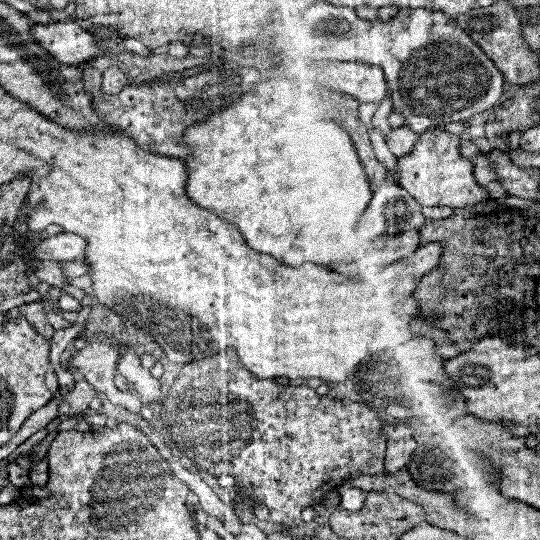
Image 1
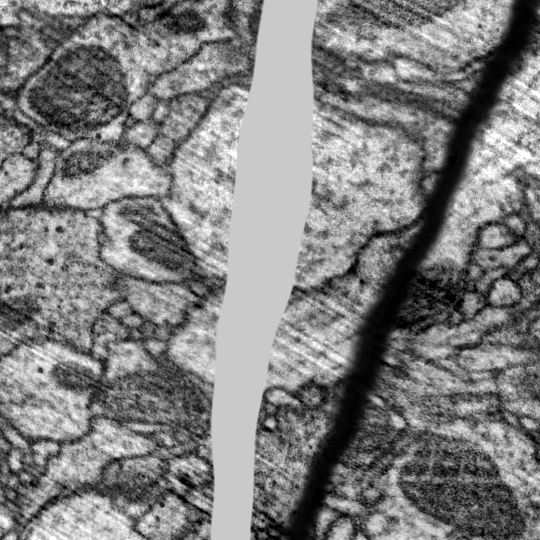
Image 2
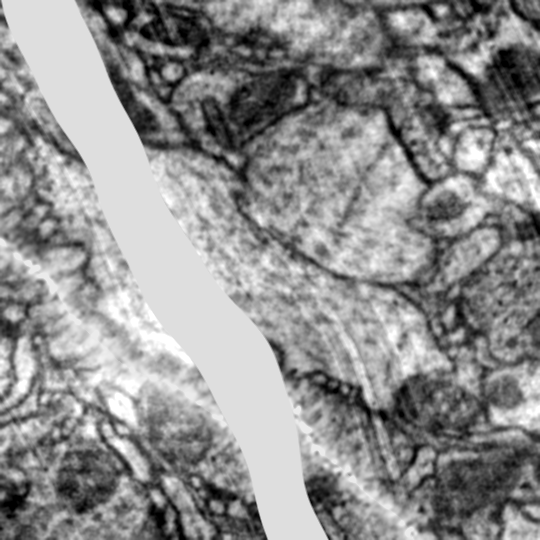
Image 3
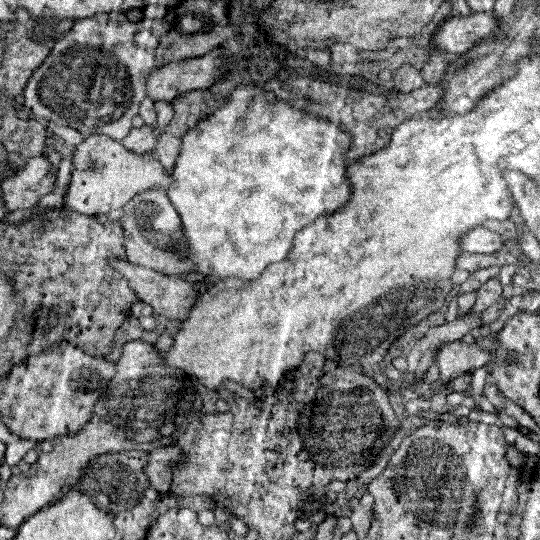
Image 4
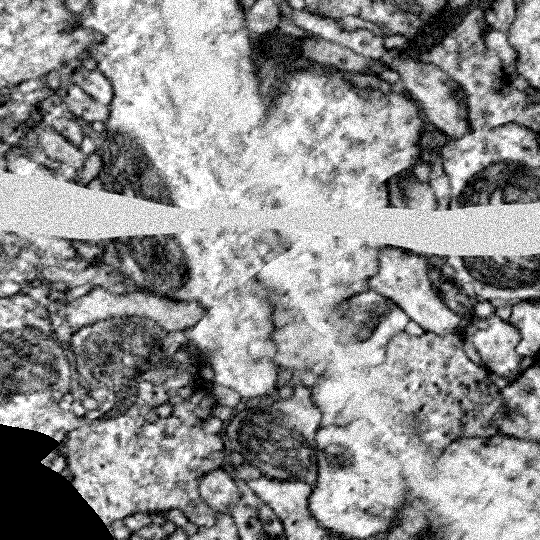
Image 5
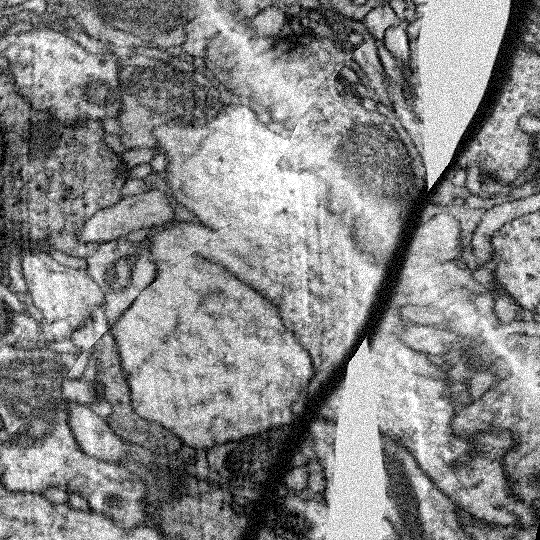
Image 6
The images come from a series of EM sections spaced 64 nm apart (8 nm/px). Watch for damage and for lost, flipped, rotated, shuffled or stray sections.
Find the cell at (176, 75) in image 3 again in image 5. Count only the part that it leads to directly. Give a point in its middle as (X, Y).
(263, 16)

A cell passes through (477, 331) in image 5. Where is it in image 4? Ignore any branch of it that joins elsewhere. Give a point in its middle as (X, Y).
(24, 191)

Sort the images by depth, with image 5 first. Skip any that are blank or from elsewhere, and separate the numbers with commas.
5, 2, 4, 1, 6, 3

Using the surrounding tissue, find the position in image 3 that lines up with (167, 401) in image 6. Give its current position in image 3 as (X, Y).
(351, 134)

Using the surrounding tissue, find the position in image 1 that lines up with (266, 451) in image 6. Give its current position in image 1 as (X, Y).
(207, 104)

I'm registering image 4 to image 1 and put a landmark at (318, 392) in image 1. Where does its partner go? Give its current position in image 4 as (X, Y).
(230, 406)

